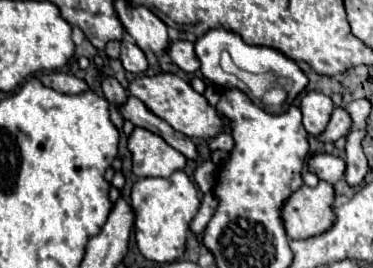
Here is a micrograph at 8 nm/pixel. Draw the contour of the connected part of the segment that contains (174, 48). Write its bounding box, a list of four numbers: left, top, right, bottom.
[170,41,200,73]

